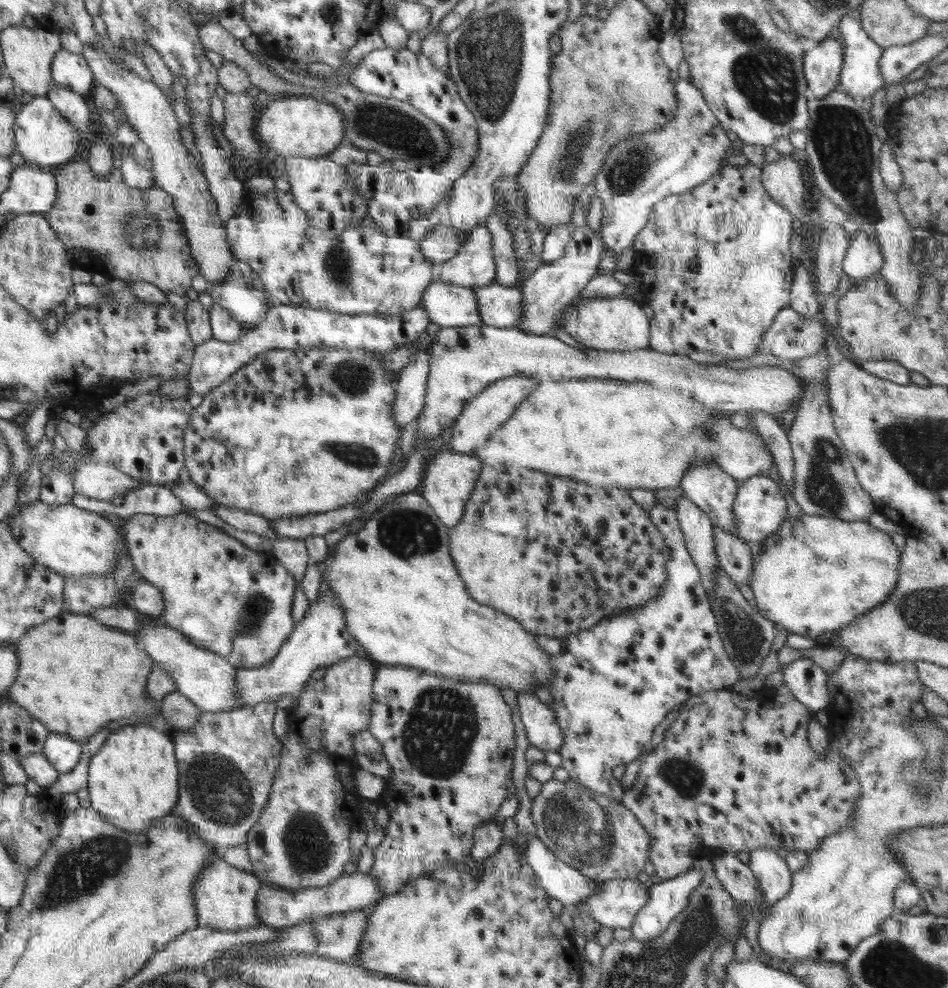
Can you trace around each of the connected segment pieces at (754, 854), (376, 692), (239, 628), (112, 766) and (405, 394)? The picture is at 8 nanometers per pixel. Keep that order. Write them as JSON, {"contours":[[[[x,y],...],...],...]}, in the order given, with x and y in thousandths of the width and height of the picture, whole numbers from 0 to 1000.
{"contours":[[[[802,858],[792,860],[790,865],[790,878],[800,890],[807,924],[831,905],[836,883],[833,883],[830,872],[819,861]]],[[[402,671],[399,674],[396,680],[391,702],[390,737],[388,737],[387,741],[402,754],[405,767],[409,769],[409,774],[411,774],[411,787],[407,789],[407,804],[405,804],[405,807],[399,807],[397,809],[399,816],[409,818],[411,828],[406,840],[407,846],[405,846],[405,850],[397,858],[393,858],[393,873],[388,882],[398,891],[398,895],[400,895],[400,899],[402,899],[405,908],[418,905],[429,896],[429,893],[462,881],[467,876],[467,872],[475,870],[483,872],[485,870],[489,874],[489,868],[494,864],[497,864],[498,848],[500,847],[499,841],[509,833],[521,831],[521,827],[530,812],[538,804],[543,804],[544,797],[542,797],[539,790],[541,779],[540,762],[544,754],[543,736],[540,730],[540,719],[532,710],[527,699],[523,693],[489,690],[430,674]]],[[[188,519],[179,522],[140,520],[133,526],[132,547],[134,547],[137,554],[140,572],[145,574],[148,586],[166,593],[173,602],[174,619],[166,626],[167,630],[196,643],[196,646],[209,655],[216,655],[217,658],[226,659],[228,662],[241,667],[247,674],[273,675],[283,673],[285,669],[291,666],[296,654],[301,652],[312,636],[311,627],[306,621],[308,621],[309,607],[312,603],[314,589],[312,583],[295,568],[291,569],[291,564],[287,563],[286,558],[268,559],[268,557],[259,555],[254,548],[241,543],[241,539],[232,538],[232,534],[226,534],[225,531],[217,530],[217,528],[213,528],[198,519]]],[[[156,734],[133,735],[116,742],[95,767],[92,799],[96,817],[120,836],[148,844],[170,833],[190,808],[190,787],[184,756],[174,741]]],[[[440,354],[435,365],[424,373],[418,387],[415,424],[419,431],[427,432],[446,414],[449,388],[454,373],[454,355]]]]}

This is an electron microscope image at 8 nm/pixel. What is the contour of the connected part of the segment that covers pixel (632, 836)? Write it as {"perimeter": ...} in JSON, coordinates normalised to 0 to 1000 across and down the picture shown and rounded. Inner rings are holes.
{"perimeter":[[[579,789],[572,795],[568,806],[560,812],[560,826],[564,832],[568,849],[593,872],[613,883],[618,889],[636,895],[643,891],[671,890],[679,882],[685,868],[686,846],[666,820],[656,813],[645,811],[640,806],[624,802],[603,789]]]}

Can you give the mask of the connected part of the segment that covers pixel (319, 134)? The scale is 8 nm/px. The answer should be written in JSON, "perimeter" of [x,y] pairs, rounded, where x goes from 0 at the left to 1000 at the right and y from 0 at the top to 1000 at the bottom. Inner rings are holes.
{"perimeter":[[[324,96],[291,99],[275,110],[271,135],[281,145],[283,153],[292,155],[294,162],[301,159],[340,159],[350,155],[364,140],[364,118],[352,104]]]}

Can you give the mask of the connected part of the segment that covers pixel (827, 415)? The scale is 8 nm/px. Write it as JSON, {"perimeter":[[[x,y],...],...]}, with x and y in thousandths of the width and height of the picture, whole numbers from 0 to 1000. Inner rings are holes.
{"perimeter":[[[871,346],[864,356],[845,365],[825,366],[816,360],[795,360],[785,364],[783,372],[814,370],[832,374],[847,387],[847,402],[843,407],[838,427],[830,436],[830,442],[836,457],[836,497],[838,508],[846,518],[857,522],[884,525],[895,528],[915,527],[923,518],[922,509],[915,498],[907,492],[893,455],[881,436],[874,412],[871,391],[873,356]]]}

